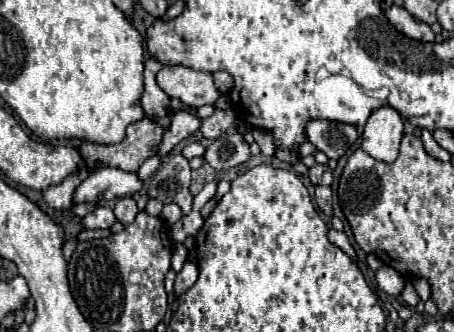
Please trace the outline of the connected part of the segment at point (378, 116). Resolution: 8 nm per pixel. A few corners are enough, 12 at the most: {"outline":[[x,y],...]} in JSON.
{"outline":[[377,108],[363,130],[361,148],[381,162],[399,154],[403,118]]}

